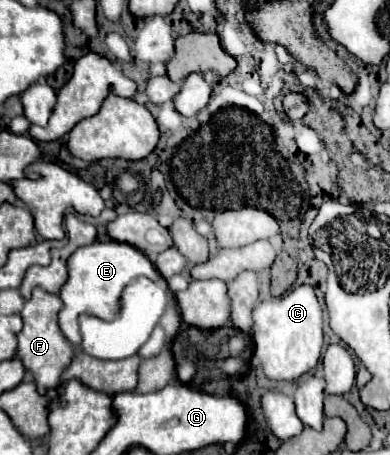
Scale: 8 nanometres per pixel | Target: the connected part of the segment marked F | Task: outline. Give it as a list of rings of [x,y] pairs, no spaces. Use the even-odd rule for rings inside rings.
[[[33,289],[31,299],[25,301],[25,307],[21,311],[23,317],[23,329],[17,333],[19,347],[17,347],[17,357],[21,359],[23,367],[33,375],[37,391],[45,395],[47,389],[59,387],[59,377],[63,369],[71,363],[73,359],[73,345],[61,335],[61,329],[57,325],[57,315],[61,311],[61,299],[59,295],[51,295],[43,289]]]

